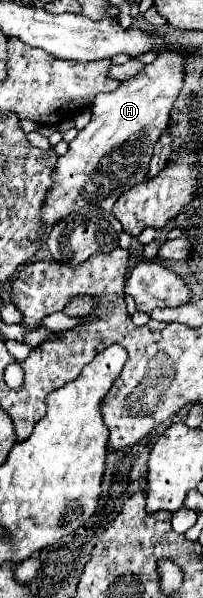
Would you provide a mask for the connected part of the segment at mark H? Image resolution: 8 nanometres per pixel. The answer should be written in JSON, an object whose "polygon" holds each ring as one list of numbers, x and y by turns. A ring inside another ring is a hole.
{"polygon":[[169,49,163,55,157,55,157,59,145,65,135,77,123,81,117,87,117,91,101,93,95,97,91,107,93,117,89,125,77,133,77,137,69,143,69,151,57,161,57,169,53,175,55,183,45,199,45,207,41,213,45,225,53,225,59,219,67,217,69,213,77,211,79,207,87,207,87,205,97,205,105,211,111,211,113,203,121,193,147,179,147,169,149,169,147,165,153,157,153,147,161,137,161,131,165,131,169,125,171,107,185,81,185,65,187,65,187,55,183,51]]}

